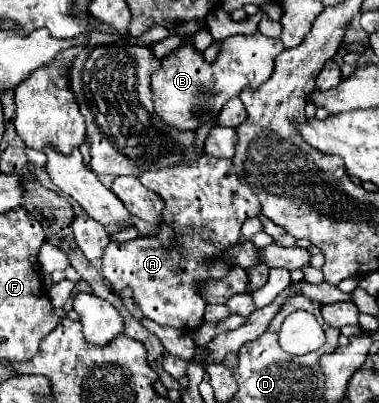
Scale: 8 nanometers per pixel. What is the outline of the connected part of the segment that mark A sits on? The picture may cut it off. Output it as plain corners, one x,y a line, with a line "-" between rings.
201,155
189,165
181,163
173,167
161,167
157,171
143,171
139,181
147,189
159,193
159,197
165,201
165,213
159,223
159,233
155,237
137,237
127,243
109,243
103,255
103,267
101,267
103,277
111,283
113,291
117,293
123,287
131,287
133,299
137,301
141,313
147,319
159,325
191,333
201,325
203,311
207,305
197,291
199,283
203,279
219,279
229,271
229,265
215,257
219,257
225,249
229,249
239,241
241,237
239,229
243,221
255,217
261,211
261,205
253,195
253,191
237,179
237,173
229,159
215,159

